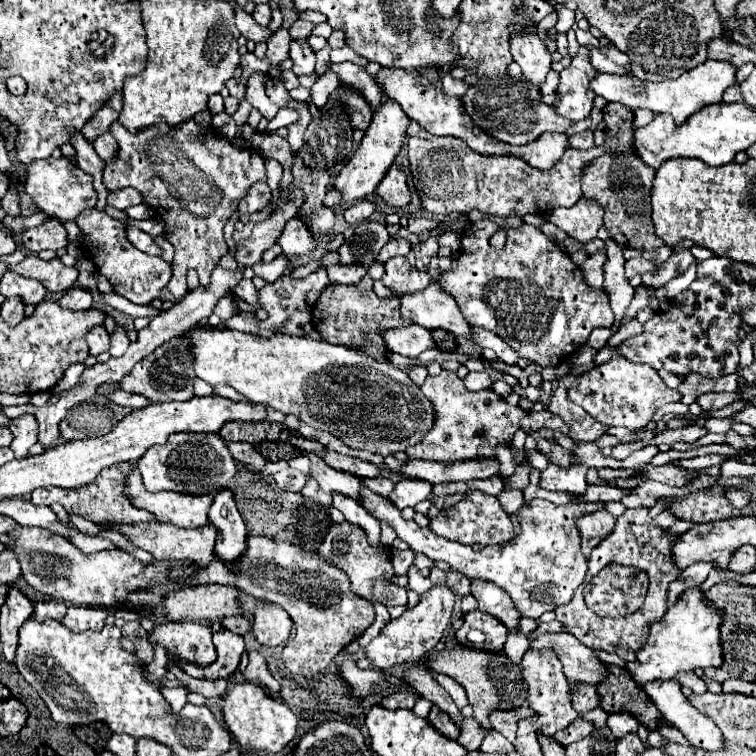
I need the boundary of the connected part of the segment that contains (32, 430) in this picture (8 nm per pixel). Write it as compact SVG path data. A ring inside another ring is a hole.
M23 414L23 416L15 418L13 424L9 426L9 430L15 436L9 448L15 452L15 458L25 458L29 448L37 442L37 420L35 420L35 416Z

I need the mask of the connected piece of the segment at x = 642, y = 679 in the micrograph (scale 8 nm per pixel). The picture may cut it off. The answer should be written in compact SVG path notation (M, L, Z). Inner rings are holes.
M699 588L687 590L665 614L659 622L651 624L651 636L647 644L639 650L635 662L629 662L625 668L629 676L639 684L647 684L653 680L675 680L679 672L695 672L697 668L717 668L723 662L721 642L719 642L719 626L721 616L715 606L709 606L703 600Z

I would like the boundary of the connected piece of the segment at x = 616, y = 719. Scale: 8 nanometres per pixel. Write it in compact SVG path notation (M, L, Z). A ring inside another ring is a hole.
M611 714L609 720L607 720L607 726L611 728L611 732L615 734L617 740L621 740L623 736L631 734L631 732L637 732L639 728L639 722L631 716L631 714Z

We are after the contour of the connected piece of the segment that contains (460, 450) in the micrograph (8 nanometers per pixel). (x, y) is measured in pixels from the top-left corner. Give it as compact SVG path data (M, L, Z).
M443 370L439 376L427 376L421 392L431 400L435 408L435 428L423 436L423 440L405 450L407 460L431 460L431 462L457 462L475 458L495 458L499 444L511 444L517 430L527 434L549 428L553 432L569 434L567 424L551 412L525 412L519 406L509 406L501 396L489 390L471 392L463 386L463 380L455 372Z

